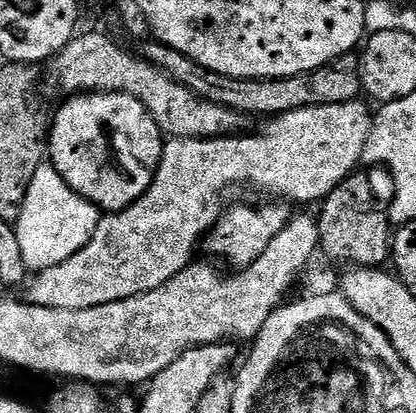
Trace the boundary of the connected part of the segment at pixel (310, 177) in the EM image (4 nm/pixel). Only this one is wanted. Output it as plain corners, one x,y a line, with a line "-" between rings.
358,100
326,106
304,106
295,112
270,117
266,121
269,123
258,134
245,132
228,138
169,138
161,147
161,163
151,188
147,188
147,192
126,210
109,212
101,217
91,240
82,250
75,252
71,260
63,260
63,264
55,264
55,268
36,271
24,287
24,301
43,308
99,308
103,304
115,304
131,296
151,292
159,288
159,284
167,284
171,276
186,270
194,261
193,253
197,246
199,250
203,239
226,209
227,203
221,197
236,186
262,190
273,197
270,199
284,200
289,204
320,203
348,174
354,173
362,165
374,116
374,111
368,110
363,103

